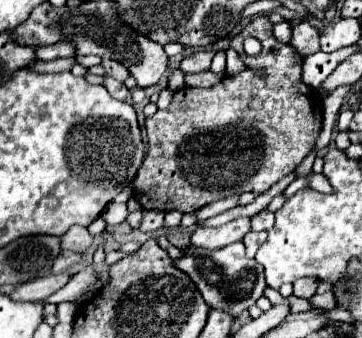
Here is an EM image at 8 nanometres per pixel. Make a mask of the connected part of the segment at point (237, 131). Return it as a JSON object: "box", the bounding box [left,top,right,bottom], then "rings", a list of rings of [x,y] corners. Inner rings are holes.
{"box":[133,16,321,214],"rings":[[[259,16],[247,24],[247,28],[237,34],[231,42],[243,62],[245,70],[235,76],[227,76],[211,88],[181,88],[175,92],[167,110],[157,110],[147,118],[147,154],[137,178],[133,180],[133,198],[141,204],[143,210],[179,210],[183,214],[197,212],[205,204],[215,200],[253,192],[263,194],[275,182],[293,172],[301,160],[315,148],[315,140],[321,130],[321,100],[319,94],[301,82],[301,64],[303,58],[295,52],[291,44],[281,44],[271,34],[271,20]],[[245,38],[257,38],[261,42],[261,52],[257,56],[247,56],[243,52]]]}

